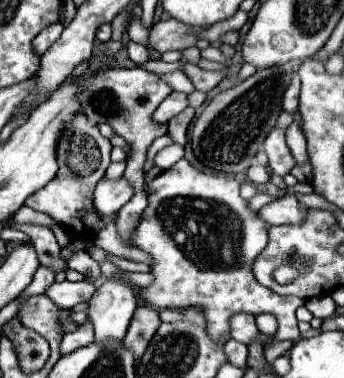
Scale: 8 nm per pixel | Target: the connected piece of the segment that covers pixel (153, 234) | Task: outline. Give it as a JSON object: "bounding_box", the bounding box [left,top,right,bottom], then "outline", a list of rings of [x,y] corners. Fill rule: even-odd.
{"bounding_box":[131,167,300,343],"outline":[[[196,167],[180,171],[162,171],[158,179],[148,183],[148,207],[144,209],[142,219],[132,235],[131,245],[147,252],[153,259],[150,273],[155,279],[150,287],[140,289],[140,297],[146,305],[152,305],[154,309],[188,309],[200,305],[206,317],[208,335],[220,343],[226,343],[230,339],[232,315],[260,315],[264,311],[272,313],[278,319],[278,331],[273,336],[273,341],[298,341],[300,331],[296,321],[296,309],[300,307],[300,299],[282,297],[272,289],[262,287],[252,273],[252,263],[262,253],[266,243],[268,223],[264,223],[258,211],[252,211],[248,207],[248,201],[240,197],[240,181],[222,175],[210,175],[198,171]],[[160,215],[170,215],[170,235],[166,233]]]}

